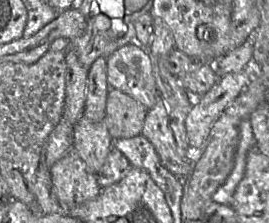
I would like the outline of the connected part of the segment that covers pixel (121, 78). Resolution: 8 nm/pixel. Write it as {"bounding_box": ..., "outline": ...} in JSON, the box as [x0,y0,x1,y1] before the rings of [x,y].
{"bounding_box":[106,43,160,109],"outline":[[[130,43],[113,52],[106,60],[110,89],[118,89],[147,109],[160,98],[153,74],[153,58],[147,48]]]}

